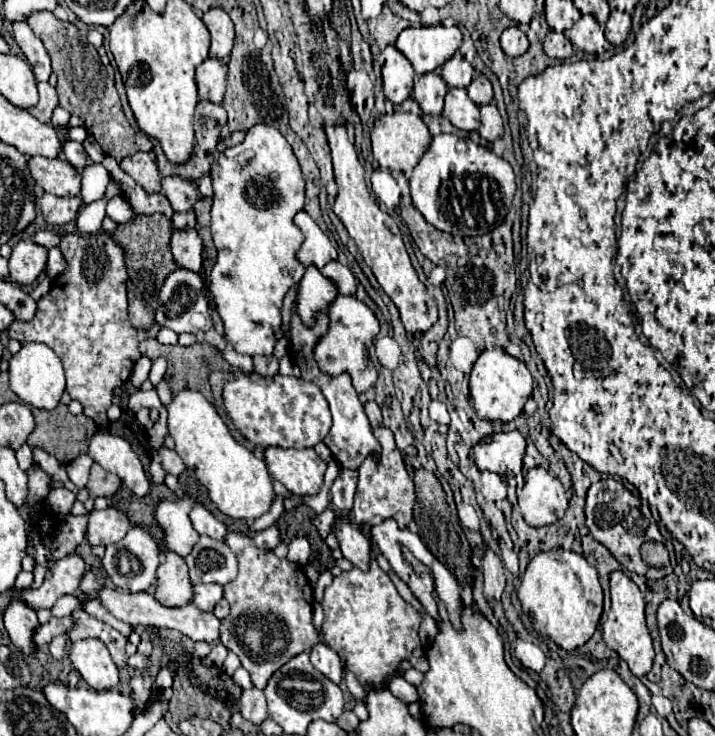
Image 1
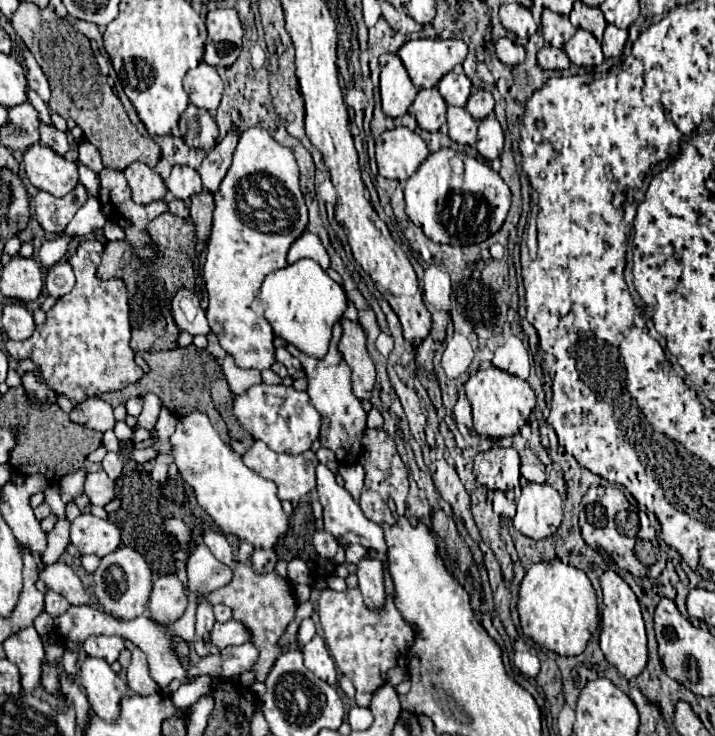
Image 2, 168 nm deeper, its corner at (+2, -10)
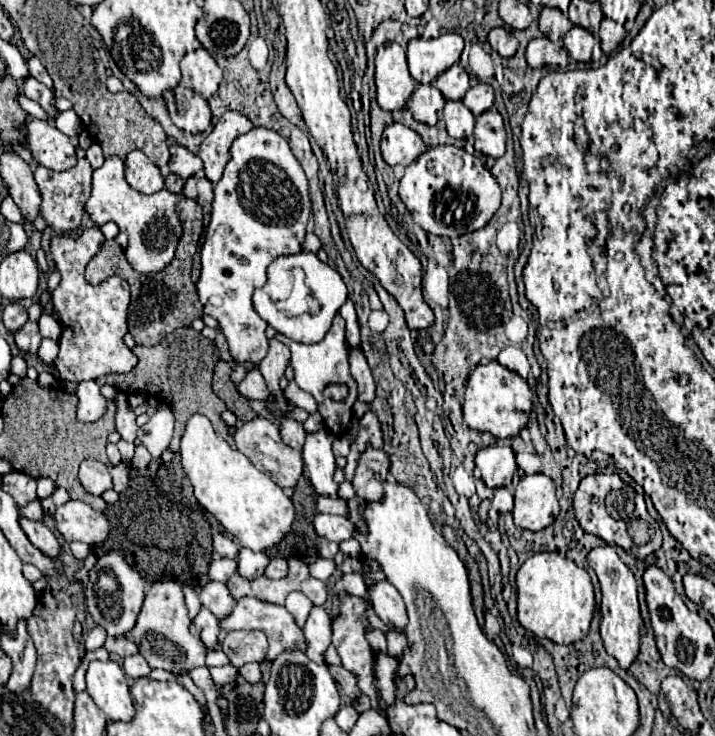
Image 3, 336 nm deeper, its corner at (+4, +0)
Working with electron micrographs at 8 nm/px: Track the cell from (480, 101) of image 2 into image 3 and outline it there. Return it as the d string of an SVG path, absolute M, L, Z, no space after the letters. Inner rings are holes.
M478 82L466 92L462 102L472 110L474 116L480 116L484 110L492 108L492 104L494 104L494 90L492 90L492 86Z

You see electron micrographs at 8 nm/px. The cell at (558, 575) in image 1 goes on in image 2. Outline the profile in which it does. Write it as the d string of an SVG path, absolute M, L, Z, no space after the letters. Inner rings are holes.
M560 560L532 564L520 582L520 626L522 632L538 646L544 646L560 656L578 656L584 652L590 636L599 628L597 596L588 576Z

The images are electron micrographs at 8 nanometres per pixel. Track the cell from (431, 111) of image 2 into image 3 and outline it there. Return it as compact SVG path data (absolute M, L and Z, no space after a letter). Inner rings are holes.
M420 84L414 94L408 100L408 108L414 114L416 122L424 122L428 126L434 126L442 114L444 108L444 96L440 94L440 90L432 84Z

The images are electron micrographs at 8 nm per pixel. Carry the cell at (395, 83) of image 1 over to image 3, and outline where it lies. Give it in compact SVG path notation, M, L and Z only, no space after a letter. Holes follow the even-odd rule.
M396 42L376 54L376 100L382 110L394 112L406 106L418 82L412 82L404 48Z

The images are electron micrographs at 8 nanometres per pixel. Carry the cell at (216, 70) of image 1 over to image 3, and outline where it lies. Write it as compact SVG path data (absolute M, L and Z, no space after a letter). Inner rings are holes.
M204 48L188 52L180 62L180 70L182 70L180 80L182 86L194 90L204 100L216 94L222 80L222 70Z

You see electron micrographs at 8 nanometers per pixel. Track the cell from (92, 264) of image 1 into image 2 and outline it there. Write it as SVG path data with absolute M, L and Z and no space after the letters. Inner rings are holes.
M84 240L78 244L76 252L68 258L76 274L76 286L68 296L62 296L56 306L46 314L46 322L36 326L34 334L22 342L10 340L6 344L10 356L14 360L32 360L40 370L42 378L58 394L66 394L72 404L78 404L86 396L102 396L104 392L126 388L144 376L142 368L134 362L134 352L130 348L130 308L128 290L124 282L118 278L98 280L96 268L100 264L100 256L104 252L104 244L100 240Z

